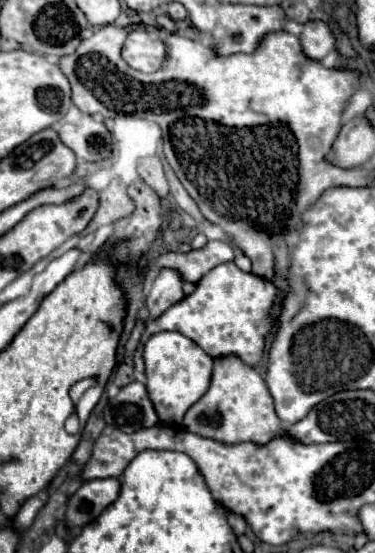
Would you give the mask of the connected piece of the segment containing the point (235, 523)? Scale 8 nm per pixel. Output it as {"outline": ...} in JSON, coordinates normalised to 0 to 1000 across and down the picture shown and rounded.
{"outline":[[[605,928],[605,942],[611,942],[616,957],[627,960],[627,967],[648,967],[648,964],[653,964],[653,953],[659,953],[659,946],[653,946],[653,939],[648,939],[643,931]]]}

